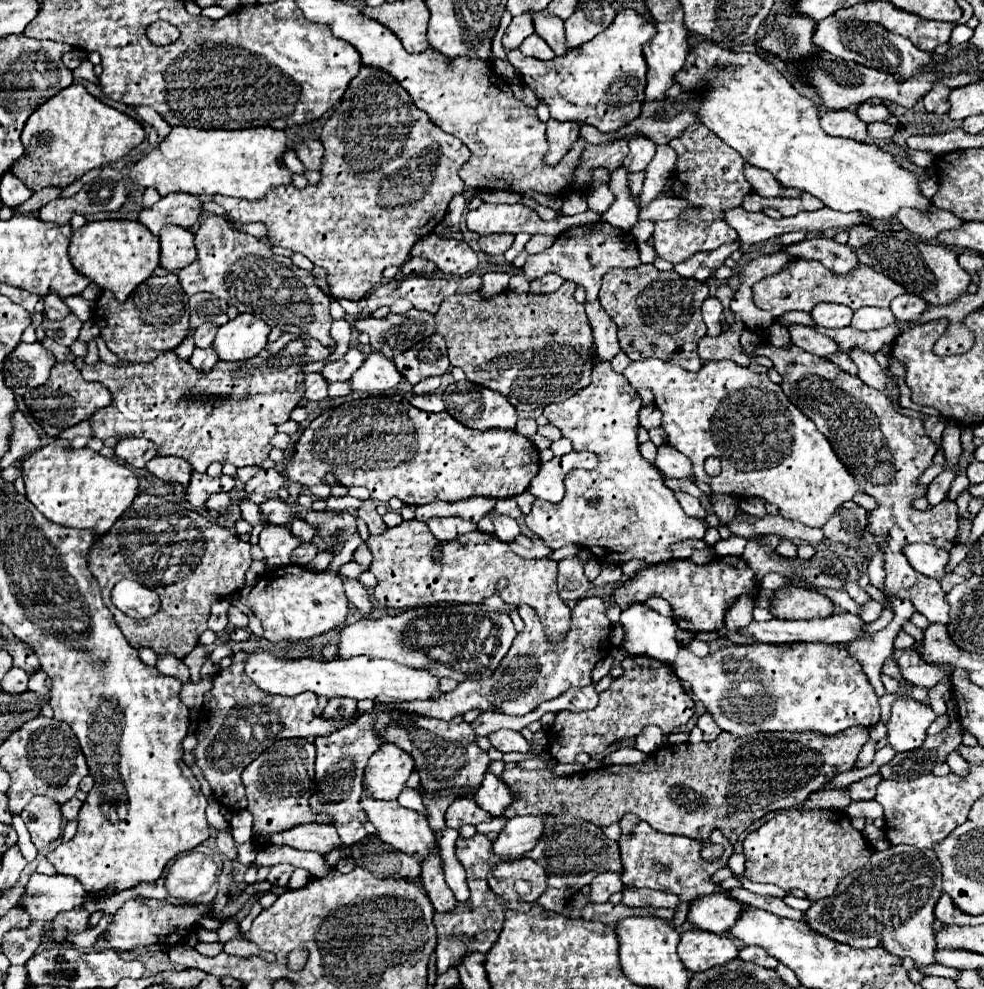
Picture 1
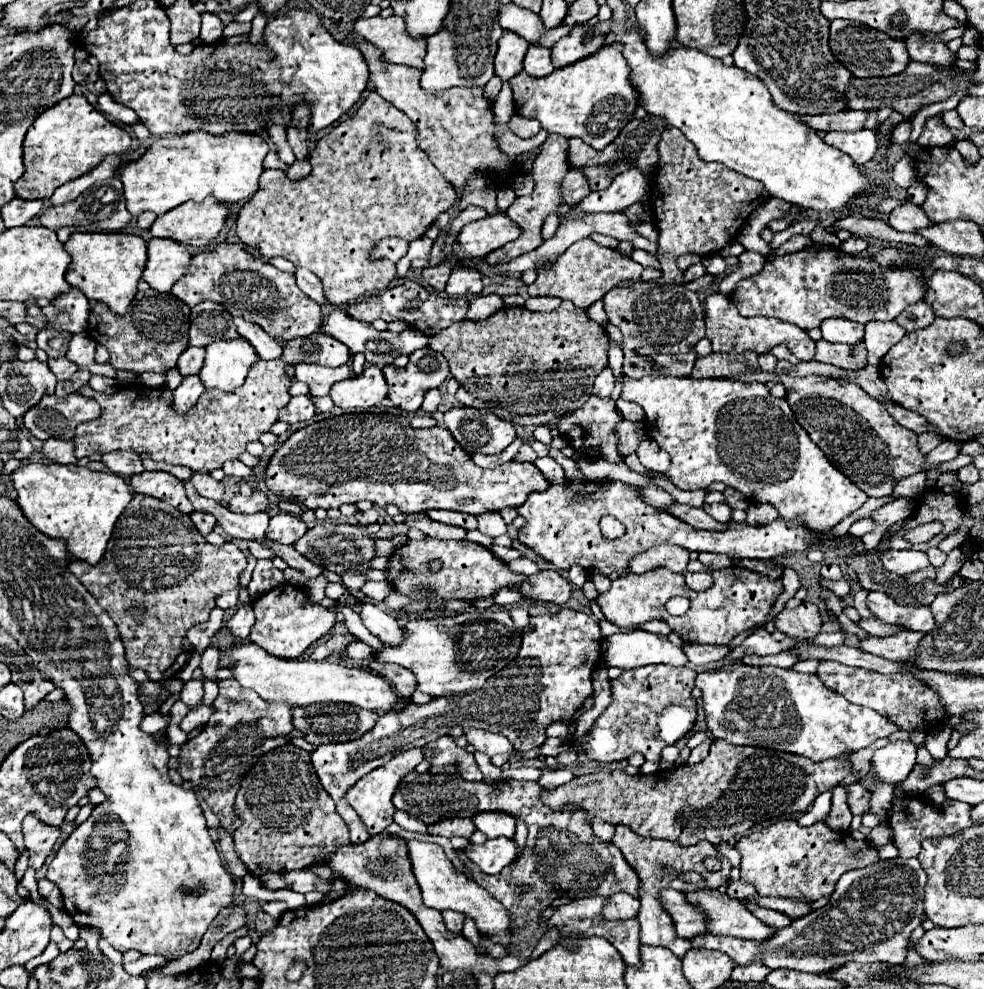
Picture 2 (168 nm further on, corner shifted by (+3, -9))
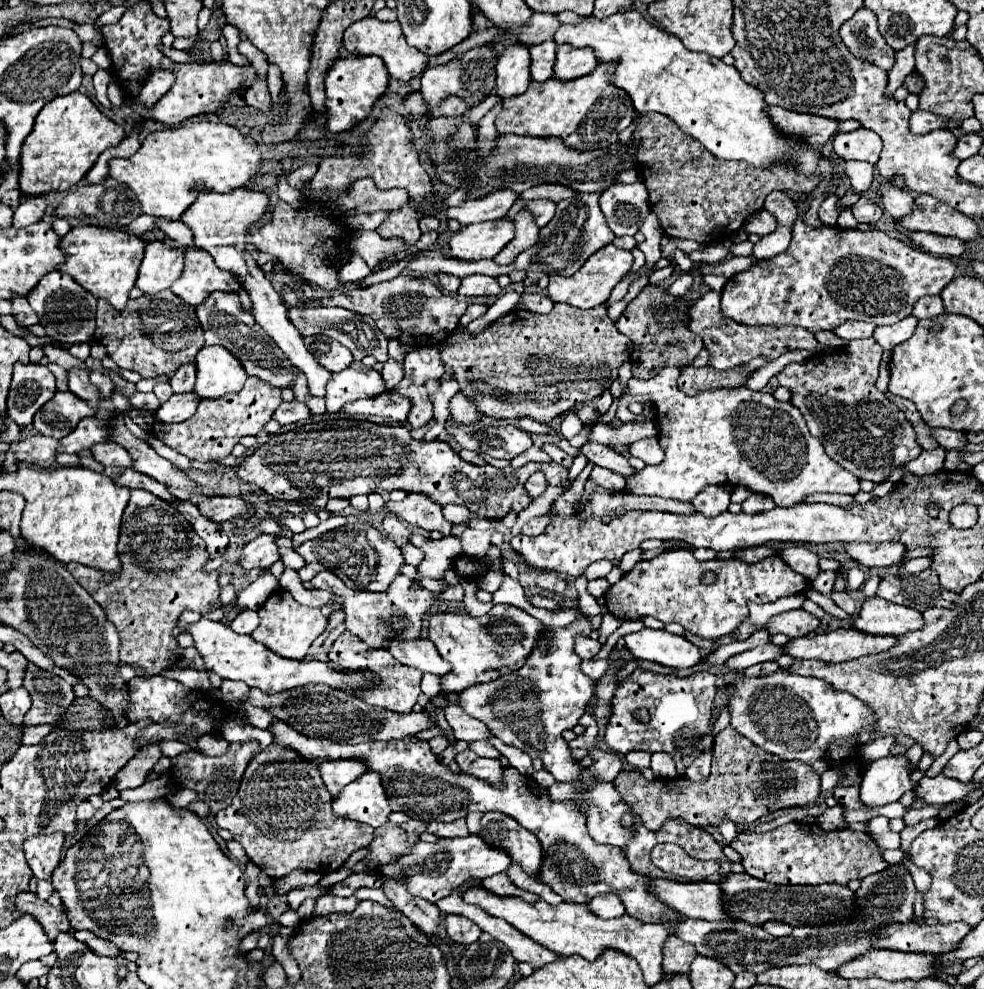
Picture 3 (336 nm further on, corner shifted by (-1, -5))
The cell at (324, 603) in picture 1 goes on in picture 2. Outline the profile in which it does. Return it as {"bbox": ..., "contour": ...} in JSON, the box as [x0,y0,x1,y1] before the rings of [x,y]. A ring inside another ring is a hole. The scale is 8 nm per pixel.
{"bbox":[250,584,336,658],"contour":[[[282,584],[258,596],[252,608],[256,614],[256,624],[250,632],[252,642],[264,648],[268,654],[280,658],[298,658],[310,644],[314,644],[318,638],[330,632],[336,624],[334,610],[310,602],[306,592],[292,584]]]}

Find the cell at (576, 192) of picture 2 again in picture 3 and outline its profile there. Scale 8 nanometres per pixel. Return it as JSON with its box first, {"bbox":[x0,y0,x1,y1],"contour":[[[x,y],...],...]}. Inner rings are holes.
{"bbox":[520,184,576,202],"contour":[[[540,184],[540,186],[532,186],[530,190],[522,192],[520,198],[524,200],[536,200],[536,198],[544,198],[544,200],[552,200],[552,202],[560,202],[564,198],[572,198],[576,192],[560,186],[560,184]]]}

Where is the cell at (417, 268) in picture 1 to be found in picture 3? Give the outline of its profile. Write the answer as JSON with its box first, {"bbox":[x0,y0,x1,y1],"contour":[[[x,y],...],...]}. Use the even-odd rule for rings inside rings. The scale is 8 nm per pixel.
{"bbox":[438,274,460,294],"contour":[[[438,274],[438,278],[440,278],[440,286],[442,286],[444,292],[448,292],[448,294],[454,294],[454,292],[460,288],[460,278],[458,278],[458,276]]]}

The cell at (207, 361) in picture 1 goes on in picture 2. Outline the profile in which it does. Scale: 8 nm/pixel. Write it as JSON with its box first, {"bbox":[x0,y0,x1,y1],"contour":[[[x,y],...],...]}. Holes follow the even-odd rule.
{"bbox":[174,374,206,412],"contour":[[[198,374],[186,376],[186,378],[182,380],[182,384],[174,390],[174,410],[178,410],[178,412],[188,412],[188,410],[196,404],[198,396],[200,396],[204,390],[206,390],[206,386],[202,384],[202,380],[200,380]]]}

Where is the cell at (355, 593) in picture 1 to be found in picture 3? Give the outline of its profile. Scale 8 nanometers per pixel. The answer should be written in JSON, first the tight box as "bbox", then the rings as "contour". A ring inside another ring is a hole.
{"bbox":[388,638,450,676],"contour":[[[418,638],[412,642],[390,640],[388,650],[398,662],[414,666],[422,672],[430,672],[436,676],[446,676],[446,672],[450,672],[450,664],[442,660],[442,656],[436,652],[434,644],[428,638]]]}

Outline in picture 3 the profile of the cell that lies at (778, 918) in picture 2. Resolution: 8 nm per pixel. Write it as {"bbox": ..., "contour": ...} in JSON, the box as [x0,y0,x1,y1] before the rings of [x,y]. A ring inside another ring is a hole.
{"bbox":[764,922,792,938],"contour":[[[768,922],[768,924],[764,926],[764,930],[770,932],[772,936],[776,936],[776,938],[780,938],[780,936],[790,936],[790,932],[792,932],[792,928],[790,928],[788,924],[784,924],[784,922]]]}

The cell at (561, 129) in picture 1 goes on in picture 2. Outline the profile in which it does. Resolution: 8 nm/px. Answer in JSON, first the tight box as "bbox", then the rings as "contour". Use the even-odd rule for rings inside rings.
{"bbox":[484,134,570,264],"contour":[[[550,134],[546,138],[546,142],[542,144],[542,152],[534,160],[534,166],[532,166],[532,172],[530,172],[532,178],[534,178],[534,192],[530,196],[516,198],[514,204],[506,211],[506,215],[520,226],[522,236],[518,240],[514,240],[514,244],[506,244],[506,248],[498,248],[498,252],[490,252],[490,256],[484,258],[488,264],[510,262],[510,260],[522,256],[524,252],[538,248],[538,244],[542,244],[542,236],[540,236],[542,222],[546,220],[546,216],[550,212],[560,212],[562,206],[564,206],[560,186],[562,186],[562,176],[566,176],[566,172],[570,168],[570,164],[566,164],[566,144],[568,144],[568,138],[562,138],[558,134]]]}

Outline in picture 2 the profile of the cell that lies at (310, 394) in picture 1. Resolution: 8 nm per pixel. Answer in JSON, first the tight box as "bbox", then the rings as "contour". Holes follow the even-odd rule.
{"bbox":[280,396,316,424],"contour":[[[294,396],[290,404],[280,410],[280,420],[294,424],[294,422],[310,420],[314,414],[316,414],[316,406],[310,396]]]}

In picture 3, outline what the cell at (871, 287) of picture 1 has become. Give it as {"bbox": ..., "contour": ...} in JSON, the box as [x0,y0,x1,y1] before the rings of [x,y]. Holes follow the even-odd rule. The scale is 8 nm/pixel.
{"bbox":[722,194,956,332],"contour":[[[800,194],[796,200],[796,206],[798,206],[798,218],[796,218],[796,222],[794,222],[794,226],[792,226],[792,242],[790,242],[790,250],[786,250],[786,252],[780,252],[778,256],[774,256],[774,258],[770,258],[770,260],[760,260],[760,262],[756,262],[754,266],[750,266],[748,270],[744,270],[744,272],[740,272],[740,274],[736,274],[736,276],[732,276],[728,282],[726,282],[726,286],[724,286],[724,290],[722,290],[722,312],[724,312],[724,316],[728,316],[728,318],[732,318],[734,322],[738,322],[738,324],[746,324],[746,326],[800,326],[800,328],[806,328],[806,330],[810,330],[810,332],[820,332],[820,330],[836,330],[844,320],[862,320],[862,322],[872,322],[872,324],[876,324],[876,326],[886,326],[886,324],[896,324],[896,322],[900,322],[902,318],[906,318],[906,316],[910,316],[912,314],[912,306],[914,306],[914,302],[918,300],[918,298],[922,298],[922,296],[928,296],[928,294],[940,294],[942,292],[942,288],[954,278],[954,270],[956,270],[956,264],[952,262],[952,260],[948,260],[948,258],[938,258],[938,256],[934,256],[934,254],[928,254],[928,252],[924,252],[924,250],[918,250],[918,248],[914,248],[914,246],[908,246],[908,244],[904,244],[904,242],[900,242],[900,240],[894,240],[894,238],[890,238],[888,234],[884,234],[884,232],[880,232],[880,230],[846,230],[846,228],[840,228],[840,226],[822,226],[822,228],[812,228],[812,226],[808,226],[806,222],[804,222],[804,214],[808,212],[808,208],[810,208],[810,198],[806,196],[806,194]]]}

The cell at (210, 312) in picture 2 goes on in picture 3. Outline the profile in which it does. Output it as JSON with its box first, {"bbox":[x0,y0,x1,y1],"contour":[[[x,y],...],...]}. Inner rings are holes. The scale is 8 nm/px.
{"bbox":[196,292,300,388],"contour":[[[212,292],[202,304],[196,306],[198,320],[204,328],[206,344],[218,344],[230,350],[242,364],[248,376],[256,376],[258,380],[266,380],[266,384],[274,388],[292,388],[296,382],[296,374],[300,372],[290,364],[286,354],[258,328],[254,316],[242,308],[236,292]]]}

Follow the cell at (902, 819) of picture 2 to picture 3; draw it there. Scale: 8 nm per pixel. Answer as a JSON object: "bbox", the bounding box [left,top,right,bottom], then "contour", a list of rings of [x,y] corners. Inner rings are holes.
{"bbox":[900,818,938,852],"contour":[[[930,818],[930,820],[924,820],[924,822],[916,824],[916,826],[906,826],[906,828],[900,832],[900,834],[902,834],[902,846],[900,846],[902,852],[908,852],[912,840],[914,840],[918,834],[922,834],[924,830],[936,828],[936,824],[938,824],[938,820],[936,820],[936,818]]]}

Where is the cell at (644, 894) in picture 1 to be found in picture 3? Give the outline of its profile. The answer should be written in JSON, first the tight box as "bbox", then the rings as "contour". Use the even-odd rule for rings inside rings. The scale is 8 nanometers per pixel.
{"bbox":[588,894,626,918],"contour":[[[616,894],[596,896],[596,898],[588,900],[588,908],[590,908],[590,912],[594,912],[596,916],[602,916],[602,918],[616,918],[616,916],[626,914],[624,904]]]}

